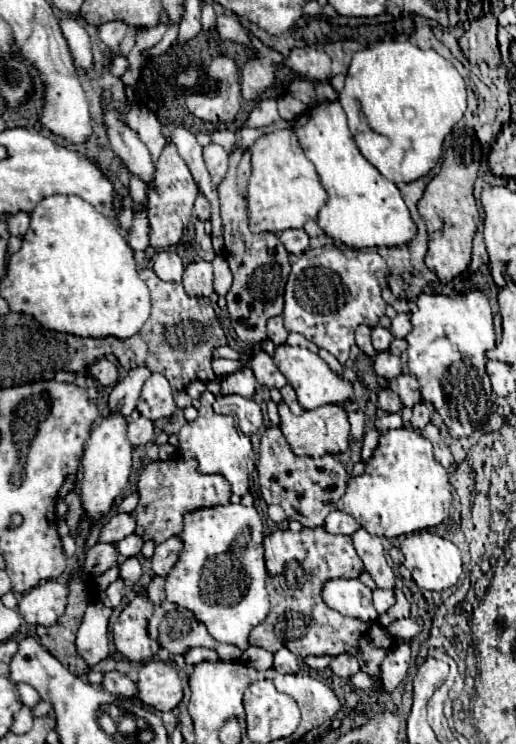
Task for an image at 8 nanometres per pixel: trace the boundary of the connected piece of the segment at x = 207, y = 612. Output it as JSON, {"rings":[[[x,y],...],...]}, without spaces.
{"rings":[[[218,505],[184,513],[184,529],[178,535],[184,543],[180,559],[166,577],[166,599],[188,607],[206,625],[208,633],[222,643],[246,651],[250,631],[262,623],[270,611],[264,587],[266,567],[262,539],[265,528],[254,506]]]}

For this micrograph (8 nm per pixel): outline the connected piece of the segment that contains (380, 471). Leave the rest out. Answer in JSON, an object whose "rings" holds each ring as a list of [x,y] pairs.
{"rings":[[[402,427],[402,429],[394,429],[388,431],[386,435],[381,435],[379,444],[374,450],[372,457],[365,464],[365,473],[360,477],[350,477],[348,481],[348,489],[344,493],[344,497],[340,499],[338,507],[340,511],[352,515],[354,519],[358,519],[358,523],[372,535],[378,537],[388,537],[394,539],[398,535],[408,535],[412,531],[420,531],[420,529],[428,529],[428,527],[436,527],[440,525],[448,513],[450,513],[450,505],[453,501],[453,493],[465,493],[470,495],[474,489],[474,482],[462,482],[462,486],[454,485],[454,473],[459,464],[452,461],[452,465],[448,469],[444,469],[438,459],[434,457],[434,445],[428,441],[428,437],[424,435],[423,430],[415,430],[411,427]]]}

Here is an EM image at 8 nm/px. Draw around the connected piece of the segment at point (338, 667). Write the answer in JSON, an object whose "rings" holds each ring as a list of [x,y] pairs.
{"rings":[[[348,653],[334,657],[332,663],[330,663],[330,669],[332,669],[334,675],[338,675],[338,677],[342,677],[342,679],[348,679],[348,677],[352,677],[354,673],[360,671],[356,657],[352,657],[352,655],[348,655]]]}

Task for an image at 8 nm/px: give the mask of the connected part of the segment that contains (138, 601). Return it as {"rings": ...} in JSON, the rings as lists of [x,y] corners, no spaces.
{"rings":[[[146,593],[136,595],[128,607],[120,613],[112,625],[116,649],[130,661],[146,661],[156,655],[160,645],[150,639],[146,631],[146,619],[152,615],[152,605],[146,599]]]}

